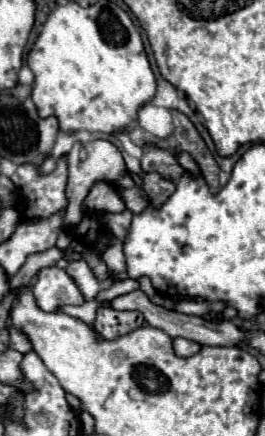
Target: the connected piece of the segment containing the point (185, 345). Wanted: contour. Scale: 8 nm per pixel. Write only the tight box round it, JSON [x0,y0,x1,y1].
[174,338,202,358]

